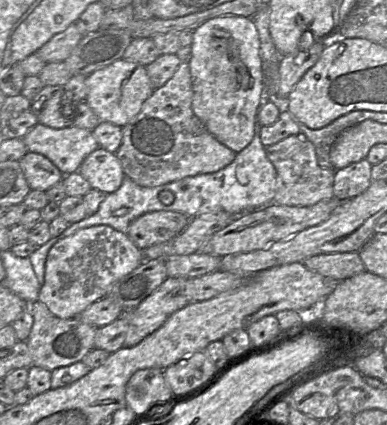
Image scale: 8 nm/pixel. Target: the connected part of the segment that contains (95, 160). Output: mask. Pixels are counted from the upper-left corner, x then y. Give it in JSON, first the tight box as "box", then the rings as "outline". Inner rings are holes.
{"box":[78,147,125,194],"outline":[[[101,147],[83,160],[78,172],[89,182],[92,189],[106,194],[117,191],[125,177],[115,153]]]}

